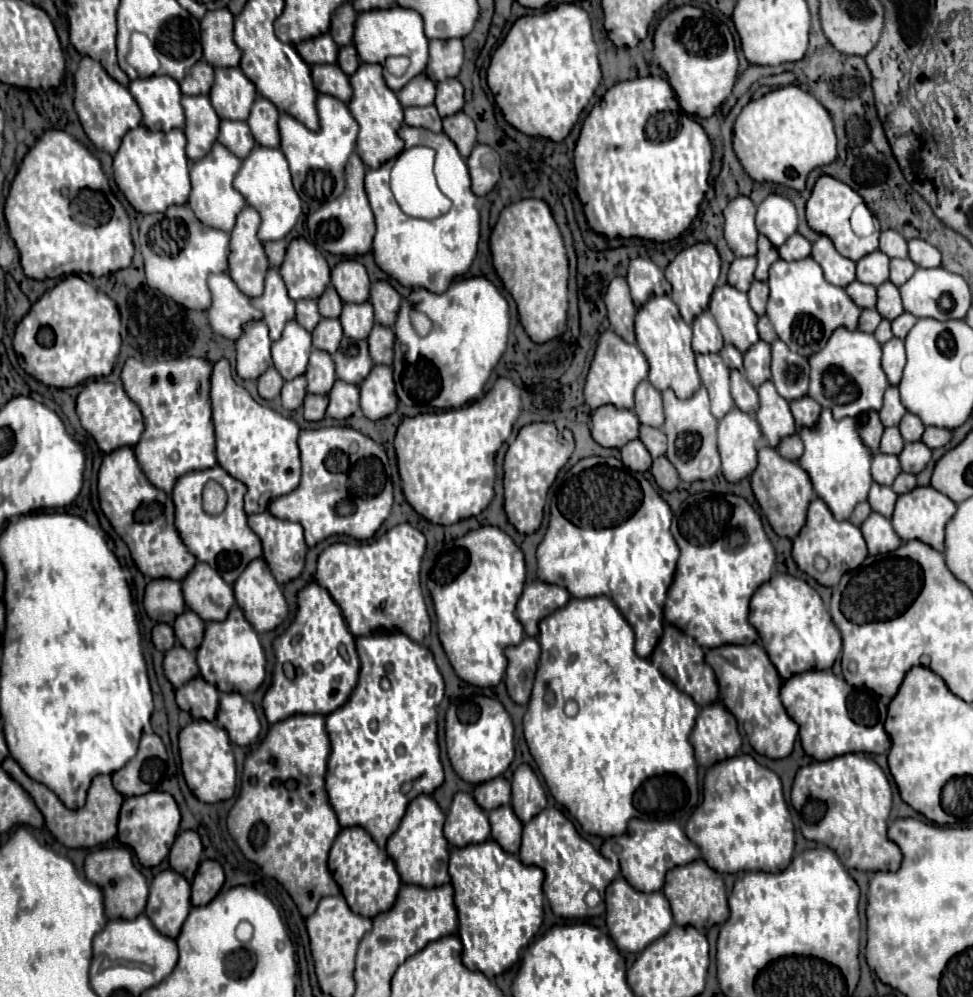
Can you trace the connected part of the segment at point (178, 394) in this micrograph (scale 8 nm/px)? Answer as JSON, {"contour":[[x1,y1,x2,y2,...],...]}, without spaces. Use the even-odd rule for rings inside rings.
{"contour":[[128,358,120,380,130,400,144,416,144,432,134,446,136,460,146,478,164,492,172,492,174,482,192,470,216,466,214,426,210,410,210,372,212,364,204,358,176,358,146,364]]}

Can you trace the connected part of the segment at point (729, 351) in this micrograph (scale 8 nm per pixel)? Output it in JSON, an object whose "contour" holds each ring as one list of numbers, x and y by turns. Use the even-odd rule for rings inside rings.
{"contour":[[724,346,720,356,722,356,722,360,724,360,724,364,728,368,736,368,736,370,744,372,744,368,742,368,742,354,734,346]]}

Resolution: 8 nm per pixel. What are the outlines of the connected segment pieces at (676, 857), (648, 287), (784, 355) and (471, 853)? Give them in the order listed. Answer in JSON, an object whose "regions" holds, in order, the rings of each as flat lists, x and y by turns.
{"regions":[[[634,818,630,822,628,832,608,838,604,841,600,851,606,858,611,858,611,850,618,852,618,862,620,862,620,872,638,892,656,892,664,884,664,876,670,868,690,864,700,856,700,850,694,842,688,840,684,830,676,822,648,822]],[[634,258,628,266,630,296,638,306,642,306,650,294,670,294,672,286,666,282,664,272,650,258]],[[776,340,772,346,772,382,778,388,778,394,788,402,808,394,808,360,792,352,782,340]],[[486,840,482,844,470,844,464,848,454,848,450,852,450,876,454,886,454,904,458,912,458,936,464,946,462,962,468,968,480,970,488,978,494,978,502,972,506,972,518,958,522,948,528,946,528,942,534,938,542,924,542,882,544,872,536,866,526,866,520,862,518,856,504,852,494,840]]]}

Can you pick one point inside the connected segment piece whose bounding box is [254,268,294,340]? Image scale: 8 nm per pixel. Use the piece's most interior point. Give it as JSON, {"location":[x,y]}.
{"location":[275,303]}

